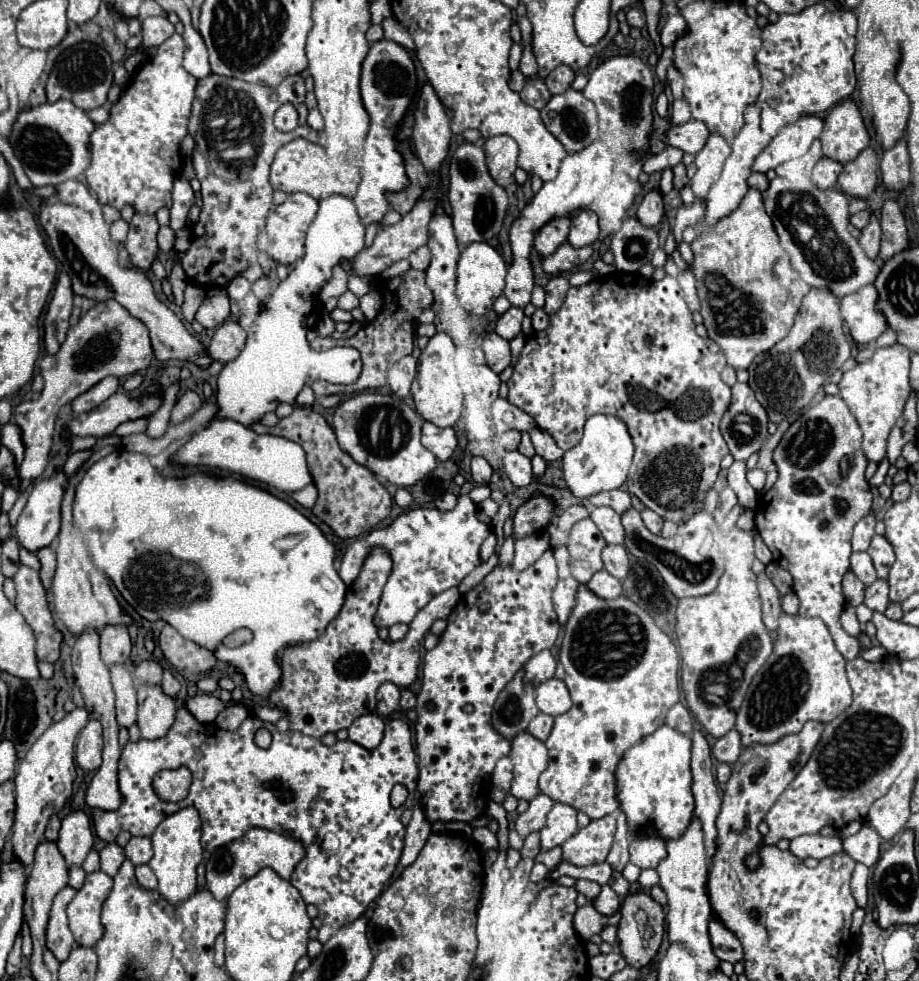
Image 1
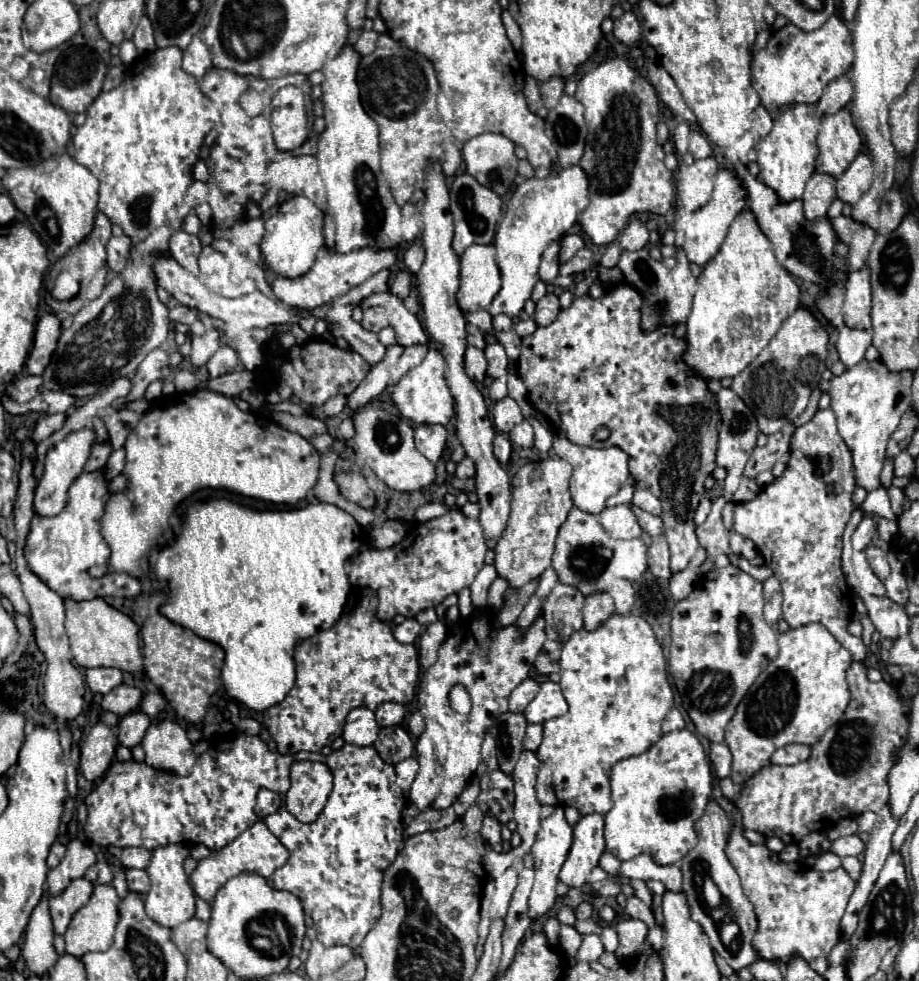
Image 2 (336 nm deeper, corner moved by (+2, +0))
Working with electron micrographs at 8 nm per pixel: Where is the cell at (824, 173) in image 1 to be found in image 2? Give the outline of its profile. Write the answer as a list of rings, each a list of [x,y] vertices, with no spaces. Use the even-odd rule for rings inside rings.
[[[814,172],[814,176],[810,176],[810,180],[806,182],[806,190],[802,194],[806,218],[826,218],[826,210],[834,198],[834,178]]]

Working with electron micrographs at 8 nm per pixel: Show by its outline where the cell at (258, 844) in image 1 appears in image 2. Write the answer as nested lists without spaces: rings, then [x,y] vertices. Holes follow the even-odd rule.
[[[258,820],[254,826],[250,826],[246,832],[242,832],[234,842],[226,844],[222,850],[214,850],[208,858],[200,860],[196,870],[192,872],[190,880],[194,884],[196,896],[206,900],[206,902],[212,902],[216,892],[232,876],[238,876],[240,872],[256,872],[256,874],[260,874],[264,878],[270,878],[276,868],[286,864],[288,858],[290,858],[290,852],[286,850],[286,846],[282,846],[280,840],[266,828],[266,824],[262,824],[262,820]]]

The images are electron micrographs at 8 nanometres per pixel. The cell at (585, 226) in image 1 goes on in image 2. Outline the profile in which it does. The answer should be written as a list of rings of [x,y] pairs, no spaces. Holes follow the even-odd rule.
[[[566,234],[562,238],[562,246],[560,246],[560,262],[570,260],[582,246],[584,246],[582,236],[578,236],[578,234]]]

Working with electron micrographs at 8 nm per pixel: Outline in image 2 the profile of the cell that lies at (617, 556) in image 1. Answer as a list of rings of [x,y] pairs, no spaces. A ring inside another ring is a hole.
[[[616,580],[614,588],[610,590],[614,604],[616,604],[616,612],[618,614],[628,614],[632,604],[634,604],[634,586],[628,580]]]

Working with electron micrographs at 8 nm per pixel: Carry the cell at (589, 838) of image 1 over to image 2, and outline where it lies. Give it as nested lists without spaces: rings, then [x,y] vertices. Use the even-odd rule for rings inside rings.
[[[588,814],[582,816],[574,826],[574,842],[568,858],[560,870],[560,880],[566,886],[580,888],[586,884],[590,870],[598,864],[604,852],[604,816]]]

